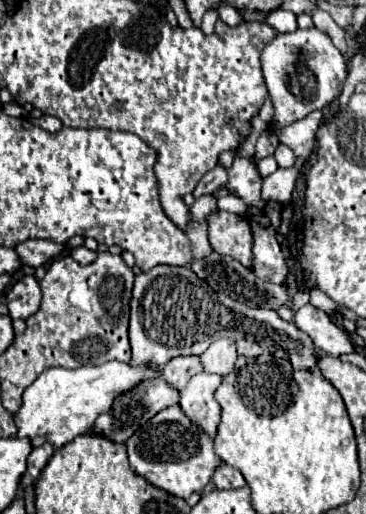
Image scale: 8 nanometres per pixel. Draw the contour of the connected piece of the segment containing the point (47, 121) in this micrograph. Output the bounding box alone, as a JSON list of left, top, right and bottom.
[29,115,62,133]

